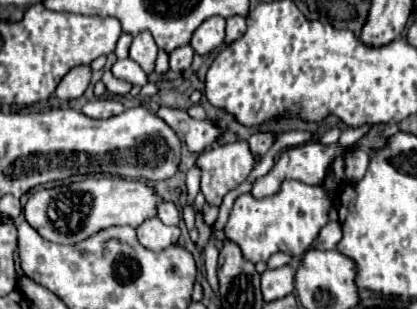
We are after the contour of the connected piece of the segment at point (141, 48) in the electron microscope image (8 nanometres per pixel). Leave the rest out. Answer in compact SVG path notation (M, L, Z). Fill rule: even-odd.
M140 32L138 36L134 36L134 40L130 44L130 58L134 62L138 62L146 74L150 74L154 70L156 54L158 54L158 46L154 44L150 32Z

